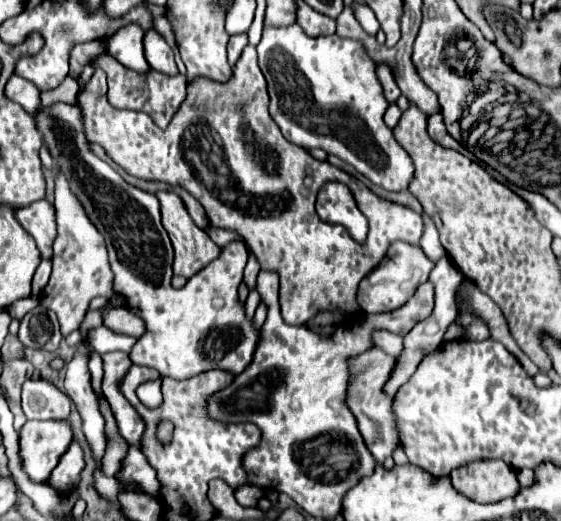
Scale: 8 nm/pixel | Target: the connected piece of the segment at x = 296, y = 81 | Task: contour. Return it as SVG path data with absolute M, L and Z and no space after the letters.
M293 24L285 28L265 28L257 52L259 68L267 80L271 98L271 118L289 142L301 148L323 148L327 154L339 156L359 174L385 190L399 192L409 188L415 176L415 164L407 150L403 150L403 146L395 140L391 128L383 122L387 100L375 76L375 62L365 54L359 42L339 38L337 34L309 38L297 24Z

